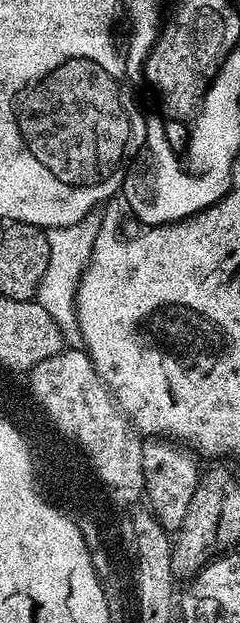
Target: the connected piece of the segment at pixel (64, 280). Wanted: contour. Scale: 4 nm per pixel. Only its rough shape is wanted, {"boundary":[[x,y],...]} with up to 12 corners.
{"boundary":[[95,214],[48,231],[35,302],[78,339],[76,290],[102,229]]}

